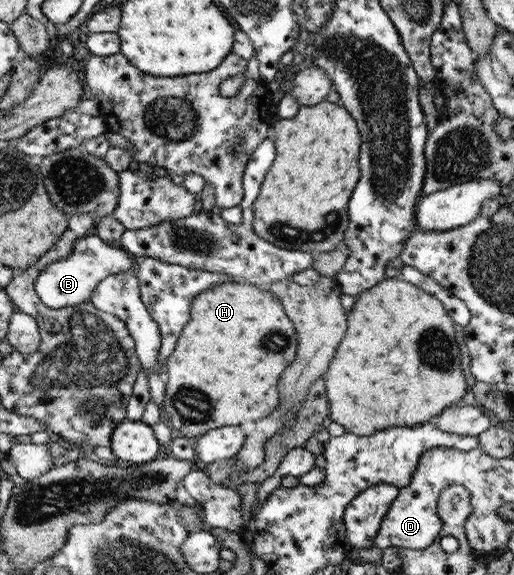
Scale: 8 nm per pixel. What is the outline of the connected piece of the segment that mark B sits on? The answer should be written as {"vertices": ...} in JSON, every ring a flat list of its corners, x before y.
{"vertices":[[96,234,85,235,75,242,70,256,48,264,37,276,34,285,38,298,53,309,78,309,90,301,92,292,107,276,120,272,135,272,136,256,121,246,108,245]]}

